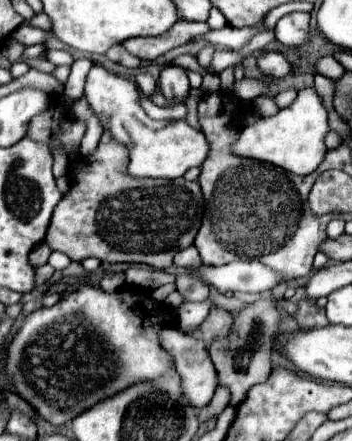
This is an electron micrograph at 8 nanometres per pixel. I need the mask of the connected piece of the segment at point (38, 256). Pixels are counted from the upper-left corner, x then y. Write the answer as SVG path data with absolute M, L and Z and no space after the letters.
M40 243L32 253L30 253L30 261L32 261L32 267L40 267L48 261L52 249L48 247L48 243Z

